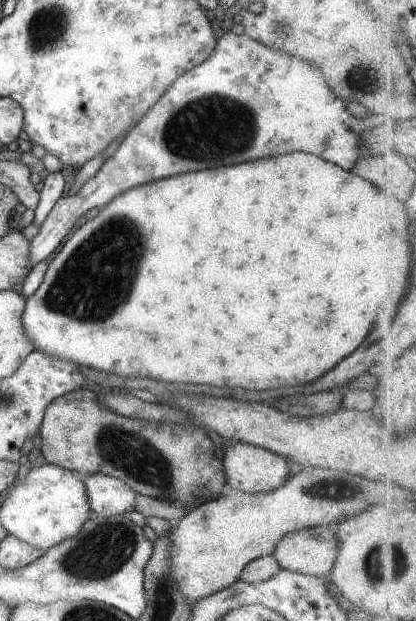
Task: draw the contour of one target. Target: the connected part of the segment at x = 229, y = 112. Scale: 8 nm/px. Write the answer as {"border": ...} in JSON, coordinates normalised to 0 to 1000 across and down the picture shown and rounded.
{"border":[[[546,50],[519,64],[512,84],[483,103],[464,106],[411,132],[377,167],[368,167],[368,174],[358,174],[358,180],[300,216],[291,229],[274,233],[243,271],[209,293],[200,293],[188,309],[147,316],[127,329],[70,390],[65,425],[79,428],[118,415],[118,409],[130,406],[175,367],[185,351],[200,349],[219,335],[243,337],[272,316],[320,300],[445,277],[524,271],[637,251],[685,250],[690,242],[738,245],[796,264],[810,264],[825,274],[844,274],[863,254],[863,213],[904,201],[952,200],[957,198],[945,187],[928,190],[873,184],[873,190],[849,190],[849,184],[834,180],[825,161],[800,155],[800,148],[786,142],[781,126],[762,106],[704,93],[675,81],[651,81],[589,55],[570,58]]]}

